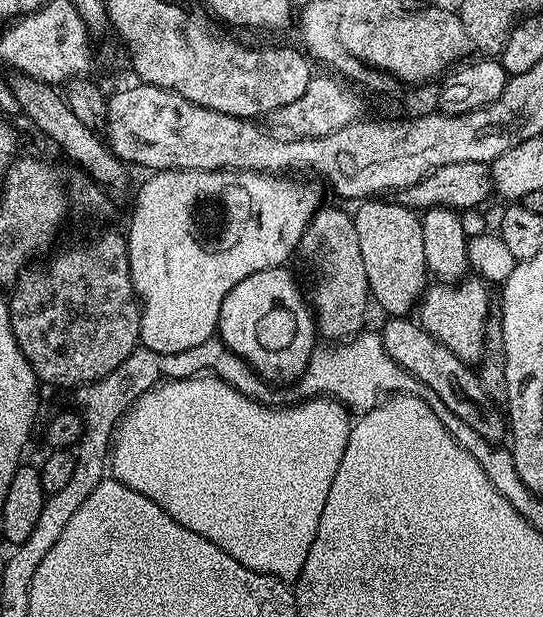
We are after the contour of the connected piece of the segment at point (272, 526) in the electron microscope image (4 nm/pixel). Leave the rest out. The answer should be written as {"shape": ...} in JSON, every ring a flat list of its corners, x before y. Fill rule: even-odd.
{"shape":[[210,373,194,375,192,379,168,379,146,391,124,415,113,440,109,471,114,478,129,485,129,489,161,505,161,509,185,525,185,529,193,529,193,533,201,533,205,541,213,541,217,549,225,549,225,553,229,553,233,561,241,561,245,569,294,581,299,578,301,569,305,569,309,549,313,549,313,537,317,537,317,525,321,525,321,513,325,513,325,501,329,501,329,489,333,489,333,477,337,477,337,465,341,465,341,457,345,457,345,445,353,426,352,416,347,415,350,415,348,408,335,397,312,397,290,405,268,405,245,397,245,393]]}

